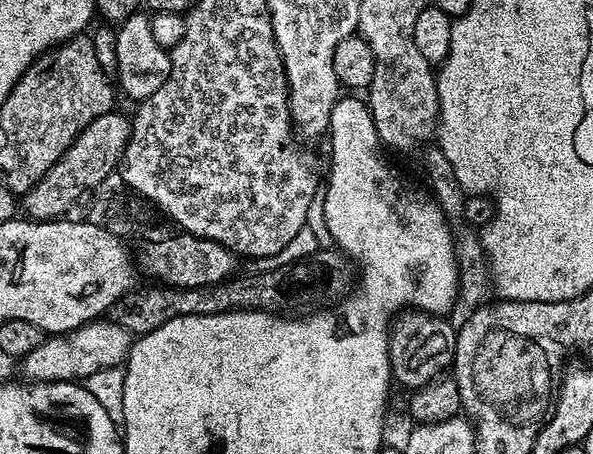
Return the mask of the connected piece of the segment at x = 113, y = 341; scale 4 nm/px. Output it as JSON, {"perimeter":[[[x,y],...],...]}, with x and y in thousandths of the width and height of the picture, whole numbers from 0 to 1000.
{"perimeter":[[[170,700],[153,714],[140,714],[137,722],[113,736],[83,738],[51,780],[37,786],[30,802],[30,819],[42,839],[57,846],[84,841],[147,839],[152,824],[162,824],[174,811],[201,811],[214,795],[216,773],[226,756],[223,733],[214,731],[194,703]]]}

